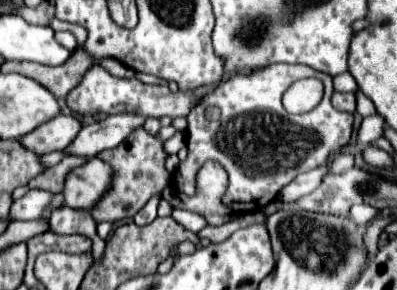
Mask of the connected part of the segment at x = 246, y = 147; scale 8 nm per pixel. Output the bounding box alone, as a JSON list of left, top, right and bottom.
[172,64,352,212]

